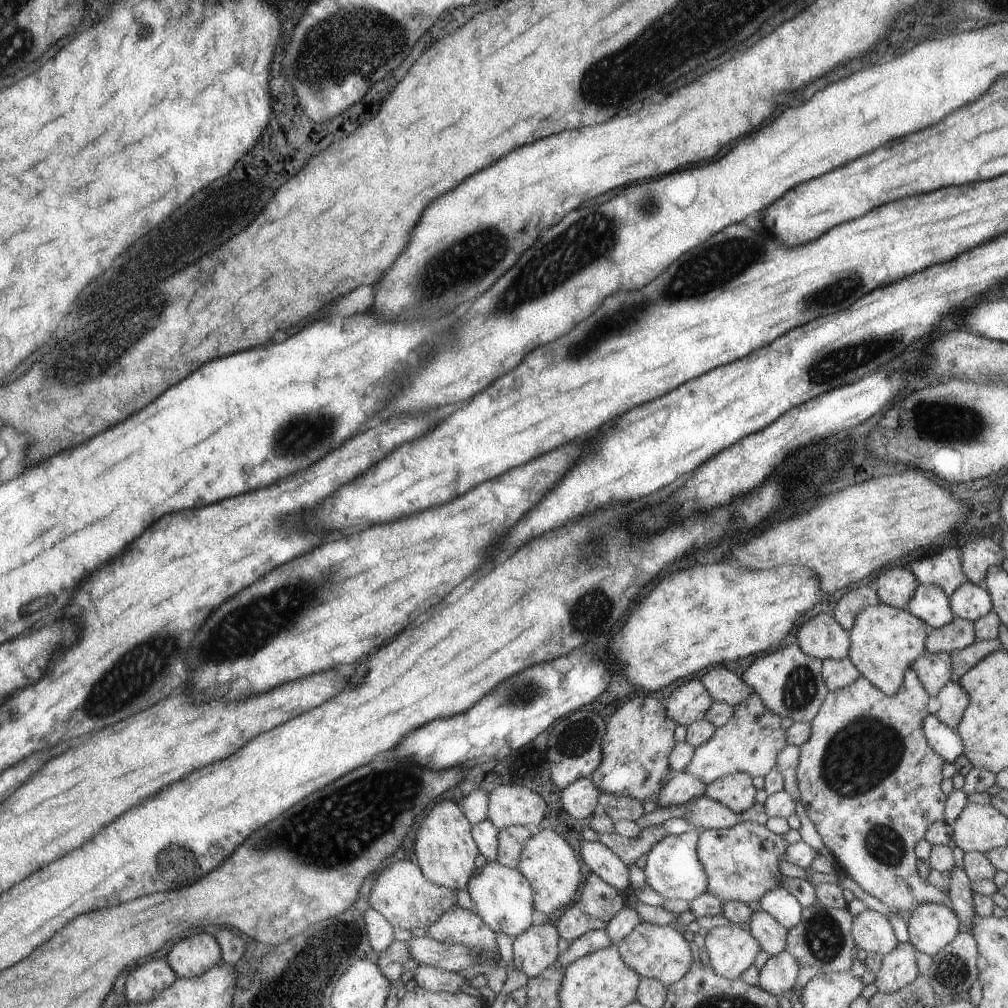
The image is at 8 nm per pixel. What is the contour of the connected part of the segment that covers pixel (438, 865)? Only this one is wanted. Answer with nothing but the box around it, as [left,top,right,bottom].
[413,800,478,892]

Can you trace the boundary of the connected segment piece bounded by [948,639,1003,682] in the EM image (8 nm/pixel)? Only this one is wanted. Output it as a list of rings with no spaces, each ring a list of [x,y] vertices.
[[[998,639],[975,641],[962,650],[948,654],[951,658],[951,680],[958,682],[959,678],[967,673],[967,670],[970,670],[979,660],[983,660],[987,654],[991,654],[995,650],[1003,650]]]

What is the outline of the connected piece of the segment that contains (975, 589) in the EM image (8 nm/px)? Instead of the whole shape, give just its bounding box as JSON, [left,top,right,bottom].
[949,582,992,621]

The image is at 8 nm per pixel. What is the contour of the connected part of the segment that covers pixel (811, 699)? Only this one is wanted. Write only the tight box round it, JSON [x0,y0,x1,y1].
[738,643,828,723]

